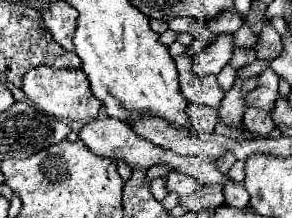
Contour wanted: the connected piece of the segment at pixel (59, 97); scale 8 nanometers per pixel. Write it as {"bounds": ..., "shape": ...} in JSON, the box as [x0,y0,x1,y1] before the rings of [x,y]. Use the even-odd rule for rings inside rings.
{"bounds":[24,67,100,121],"shape":[[[34,67],[24,75],[24,93],[32,103],[36,103],[48,115],[72,121],[92,121],[98,117],[100,101],[92,95],[90,83],[82,69],[54,69],[54,67]]]}

